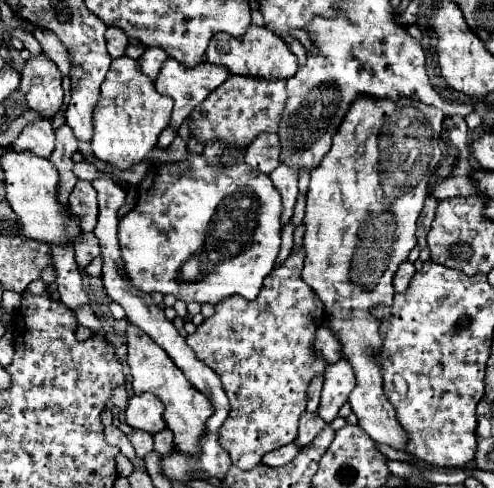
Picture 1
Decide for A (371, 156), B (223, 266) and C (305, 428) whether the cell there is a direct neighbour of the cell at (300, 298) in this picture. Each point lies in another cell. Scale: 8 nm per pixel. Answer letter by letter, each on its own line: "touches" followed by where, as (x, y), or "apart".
A: touches (310, 286)
B: touches (243, 296)
C: touches (297, 424)

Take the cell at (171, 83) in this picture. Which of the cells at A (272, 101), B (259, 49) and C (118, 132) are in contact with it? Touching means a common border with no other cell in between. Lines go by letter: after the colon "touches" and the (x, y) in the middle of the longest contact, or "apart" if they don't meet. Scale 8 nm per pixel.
A: touches (208, 95)
B: touches (218, 64)
C: touches (167, 97)

